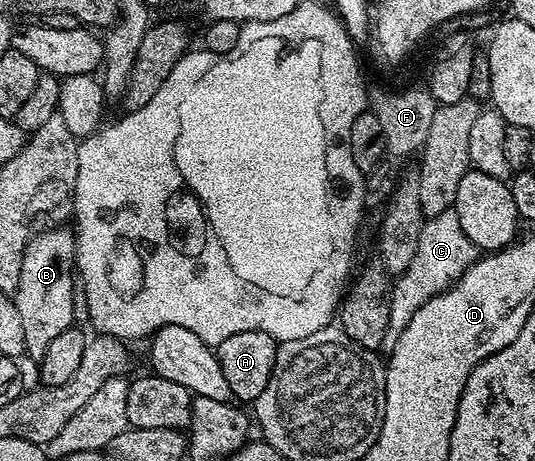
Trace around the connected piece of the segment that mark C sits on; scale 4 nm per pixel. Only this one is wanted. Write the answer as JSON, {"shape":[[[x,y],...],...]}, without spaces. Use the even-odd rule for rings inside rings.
{"shape":[[[452,209],[428,218],[419,235],[419,247],[415,251],[415,259],[411,259],[410,266],[391,285],[390,334],[396,335],[405,330],[415,311],[423,307],[423,303],[427,303],[435,295],[449,288],[454,281],[458,281],[462,273],[477,262],[478,256],[479,250],[475,247],[475,243],[471,243],[471,239],[467,239],[467,235],[463,235],[459,219],[453,214]]]}

